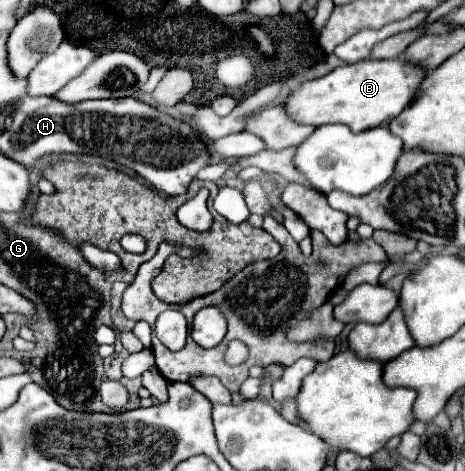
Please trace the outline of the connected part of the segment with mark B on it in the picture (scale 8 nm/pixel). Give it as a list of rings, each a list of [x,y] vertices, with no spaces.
[[[363,60],[337,66],[321,78],[299,84],[281,106],[297,124],[323,126],[337,122],[349,126],[351,132],[363,132],[375,126],[387,126],[413,100],[423,78],[421,68],[413,68],[401,60]]]

